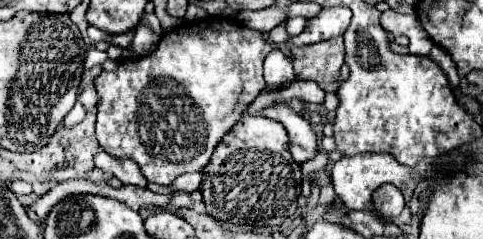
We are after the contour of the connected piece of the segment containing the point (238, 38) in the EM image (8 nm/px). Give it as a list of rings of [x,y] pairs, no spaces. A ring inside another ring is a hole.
[[[217,18],[217,24],[213,24],[213,20],[201,20],[183,26],[183,30],[175,28],[161,38],[155,52],[133,60],[121,60],[117,70],[101,70],[95,78],[93,84],[101,98],[97,106],[99,146],[109,156],[137,162],[149,182],[163,186],[169,186],[179,174],[205,168],[221,136],[231,130],[243,110],[265,88],[263,60],[271,50],[273,46],[261,32],[229,18]]]

